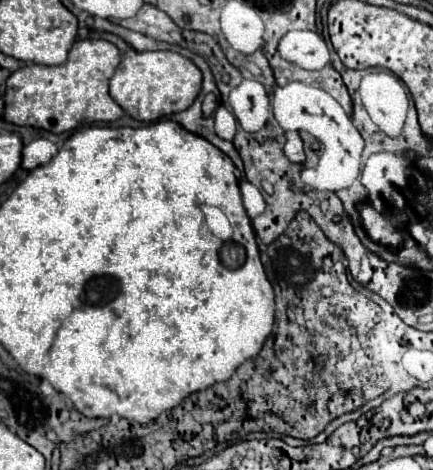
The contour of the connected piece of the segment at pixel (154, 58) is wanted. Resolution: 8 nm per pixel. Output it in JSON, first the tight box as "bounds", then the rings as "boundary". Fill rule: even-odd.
{"bounds":[110,51,202,121],"boundary":[[[142,51],[124,55],[110,79],[112,99],[138,121],[158,121],[188,109],[202,87],[200,69],[184,55],[174,51]]]}

